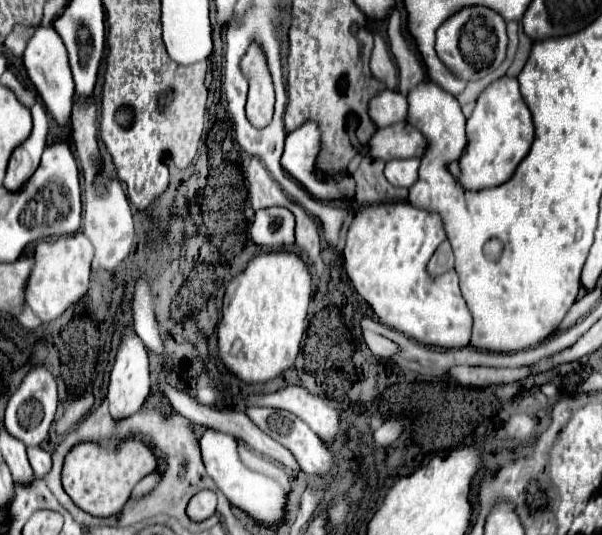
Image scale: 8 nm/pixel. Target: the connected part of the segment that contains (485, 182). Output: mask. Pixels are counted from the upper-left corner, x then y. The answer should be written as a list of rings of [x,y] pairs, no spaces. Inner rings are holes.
[[[499,77],[487,85],[473,109],[473,115],[467,119],[467,149],[463,151],[459,165],[461,175],[459,183],[463,189],[485,189],[509,181],[517,165],[525,159],[535,139],[535,127],[531,111],[519,93],[517,77]]]

